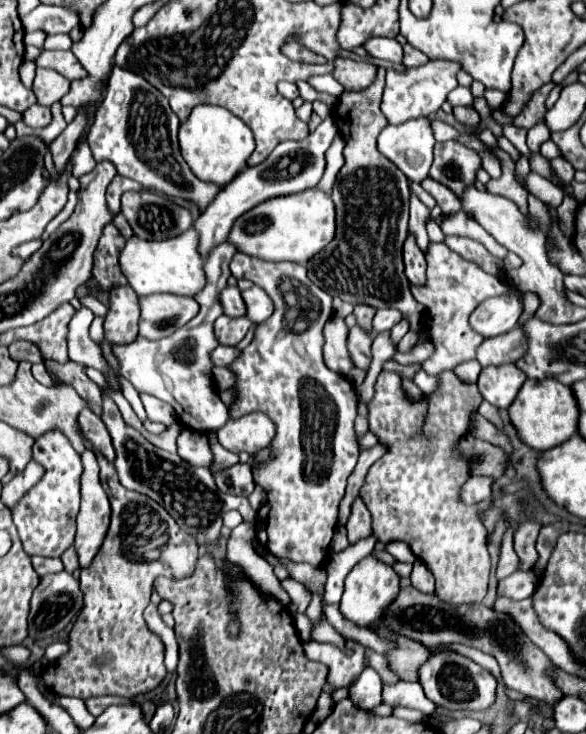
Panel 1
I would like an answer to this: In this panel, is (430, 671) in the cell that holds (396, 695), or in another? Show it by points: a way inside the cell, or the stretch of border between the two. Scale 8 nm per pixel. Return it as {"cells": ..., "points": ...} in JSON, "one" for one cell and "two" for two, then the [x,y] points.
{"cells":"two","points":[[418,681],[421,683],[421,686],[423,687],[425,696],[429,700],[431,700],[431,702],[434,702],[440,709]]}

